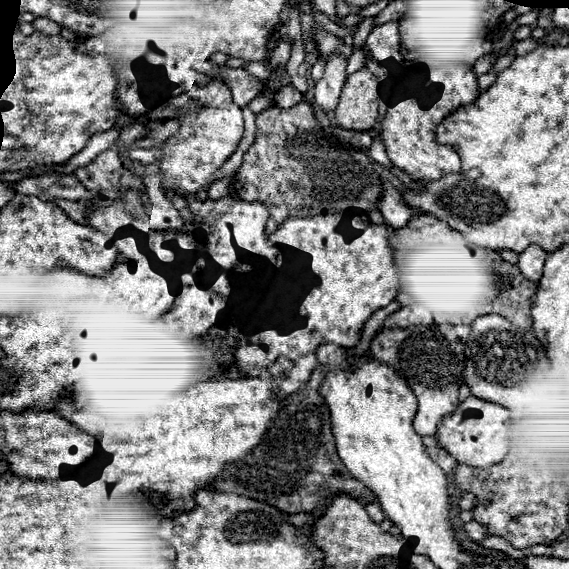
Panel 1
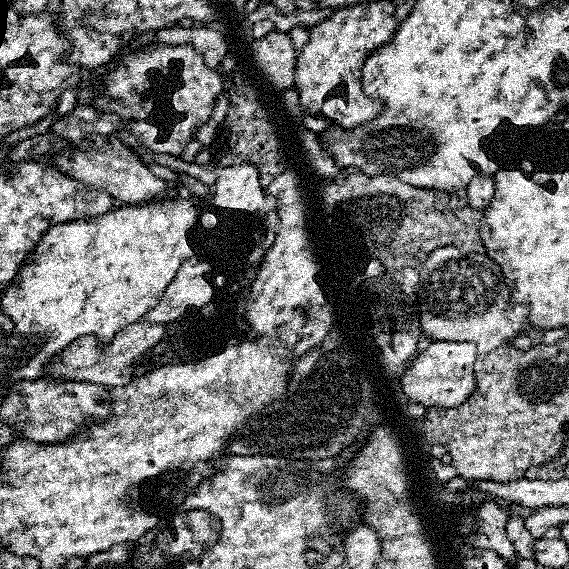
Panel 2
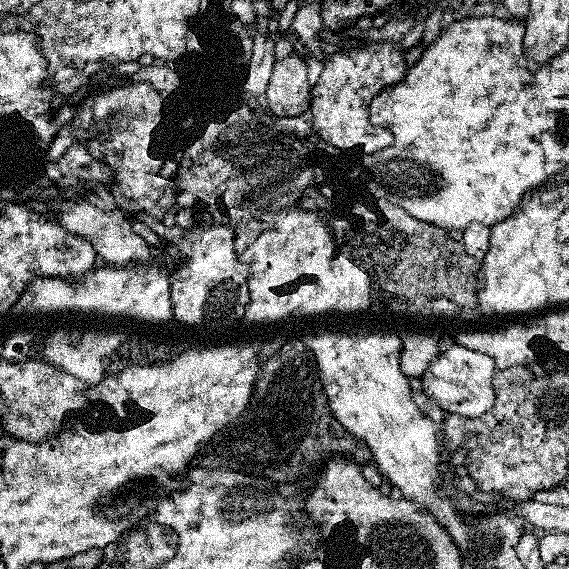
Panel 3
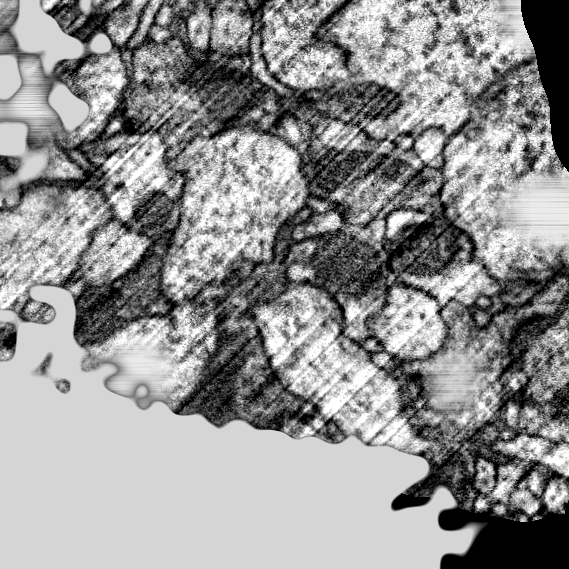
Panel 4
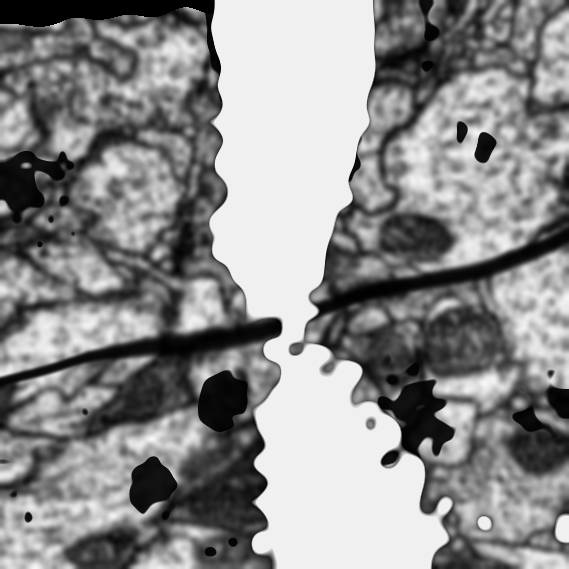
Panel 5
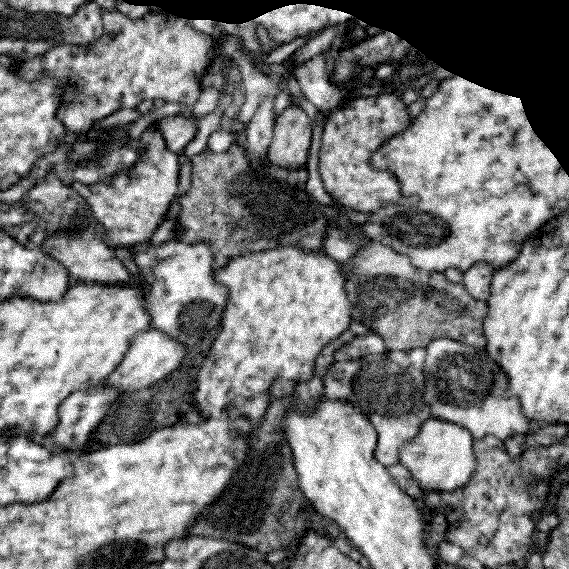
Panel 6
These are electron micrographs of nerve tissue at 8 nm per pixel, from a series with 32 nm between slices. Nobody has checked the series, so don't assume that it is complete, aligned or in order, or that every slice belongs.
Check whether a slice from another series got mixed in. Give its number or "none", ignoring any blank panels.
none

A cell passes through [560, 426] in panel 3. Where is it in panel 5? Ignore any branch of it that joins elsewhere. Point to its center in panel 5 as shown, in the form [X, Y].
[525, 471]

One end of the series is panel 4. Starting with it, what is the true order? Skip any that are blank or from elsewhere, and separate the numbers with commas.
4, 6, 1, 3, 2, 5

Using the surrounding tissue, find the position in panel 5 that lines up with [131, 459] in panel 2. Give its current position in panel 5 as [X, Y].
[86, 511]

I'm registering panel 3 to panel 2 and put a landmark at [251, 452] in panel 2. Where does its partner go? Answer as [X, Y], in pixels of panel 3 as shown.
[211, 467]

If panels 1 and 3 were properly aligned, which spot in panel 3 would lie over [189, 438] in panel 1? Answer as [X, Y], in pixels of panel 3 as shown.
[180, 414]

